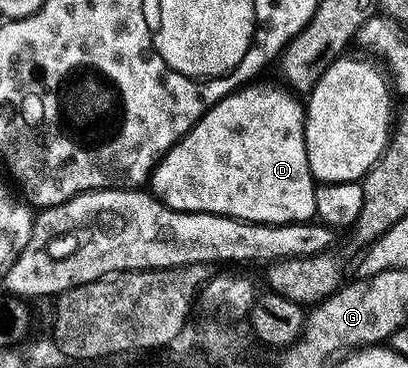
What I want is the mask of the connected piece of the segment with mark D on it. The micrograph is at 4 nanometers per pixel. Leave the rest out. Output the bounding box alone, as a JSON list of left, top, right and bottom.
[150,83,318,225]

